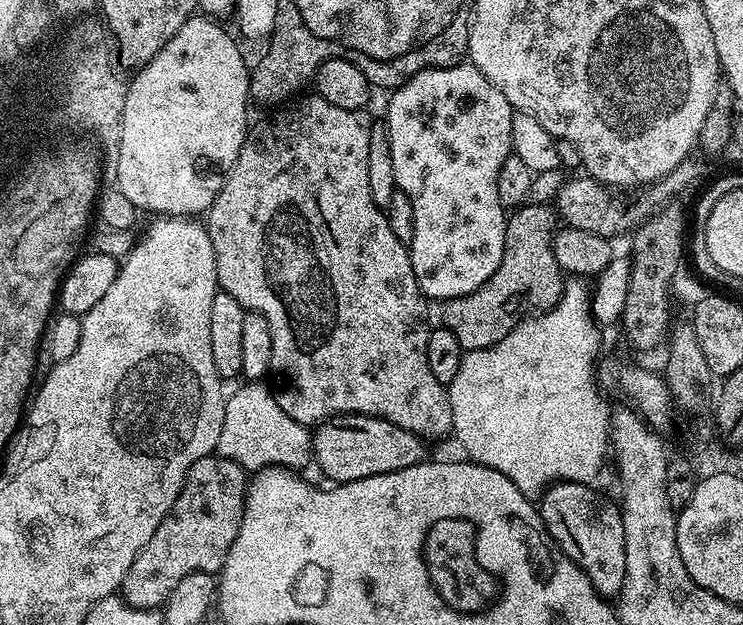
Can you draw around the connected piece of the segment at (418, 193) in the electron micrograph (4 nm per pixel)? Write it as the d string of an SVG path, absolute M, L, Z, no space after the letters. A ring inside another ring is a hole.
M471 62L451 64L448 68L427 68L418 74L414 74L399 88L391 93L388 100L388 141L390 142L390 154L394 158L394 178L399 191L410 198L410 206L414 206L414 238L410 245L414 274L418 278L420 292L429 301L443 302L453 300L459 296L470 294L478 290L498 270L502 262L502 250L504 249L504 226L506 223L506 209L500 203L500 191L498 190L498 174L502 170L502 162L513 155L512 151L512 114L513 106L504 97L498 86L491 84L488 79L476 69Z

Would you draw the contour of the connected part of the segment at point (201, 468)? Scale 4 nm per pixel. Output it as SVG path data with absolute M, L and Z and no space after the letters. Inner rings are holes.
M215 454L198 458L194 466L190 466L188 477L184 483L183 490L178 494L174 506L166 514L166 518L154 530L154 538L146 542L146 546L134 558L130 570L126 570L126 578L120 584L119 595L135 608L159 609L168 603L168 595L186 578L186 574L195 572L219 573L224 567L230 546L242 526L244 517L244 499L248 493L249 477L238 462L228 460L224 456Z

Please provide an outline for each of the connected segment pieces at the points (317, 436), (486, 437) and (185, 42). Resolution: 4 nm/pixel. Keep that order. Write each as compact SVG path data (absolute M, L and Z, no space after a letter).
M349 412L331 416L323 424L315 425L312 432L312 454L315 467L320 467L336 484L358 482L374 474L386 474L394 470L406 470L406 466L423 464L425 441L394 422L386 422L377 416L363 416Z
M569 279L564 285L564 293L560 295L560 300L556 303L555 308L549 312L532 314L521 319L515 330L506 334L506 338L502 338L502 342L498 342L494 346L464 352L456 376L446 384L452 411L452 432L454 437L456 436L457 442L464 447L463 455L471 463L481 464L490 470L498 470L498 474L506 474L506 478L510 478L510 482L514 482L514 486L518 486L518 490L522 490L522 494L529 498L539 497L545 489L557 482L591 485L596 482L592 480L599 478L600 471L604 468L604 454L608 454L610 450L610 407L608 408L607 404L609 401L605 399L598 387L598 357L601 355L601 353L599 354L599 331L601 329L593 320L592 311L589 308L589 285L584 284L587 283L583 279Z
M203 14L189 16L178 34L174 34L174 38L170 38L170 42L166 42L166 46L162 46L162 50L158 50L158 54L154 54L154 58L137 71L140 73L132 82L130 80L122 124L114 144L114 184L141 213L156 212L152 214L160 218L196 218L207 213L242 150L250 127L250 64L244 61L236 45L237 37L232 37L220 24L223 23Z

